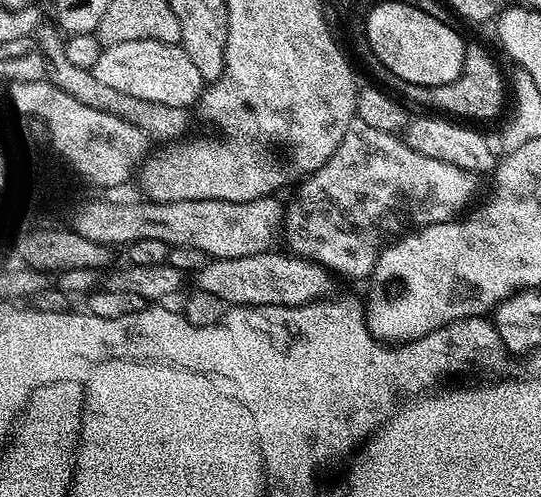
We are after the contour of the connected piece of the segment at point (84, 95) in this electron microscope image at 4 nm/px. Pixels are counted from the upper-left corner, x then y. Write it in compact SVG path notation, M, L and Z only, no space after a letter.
M53 25L44 26L37 35L37 40L45 59L50 65L50 80L57 87L61 87L67 95L71 95L73 99L77 99L79 103L84 103L87 107L94 107L97 110L103 110L110 114L117 115L118 118L125 119L129 123L142 130L146 136L155 141L163 141L169 143L184 138L191 125L192 110L189 107L172 107L165 103L155 103L152 100L134 98L123 91L116 91L114 87L110 87L105 83L101 83L96 79L95 74L90 69L78 68L71 63L65 54L65 39L62 32Z

